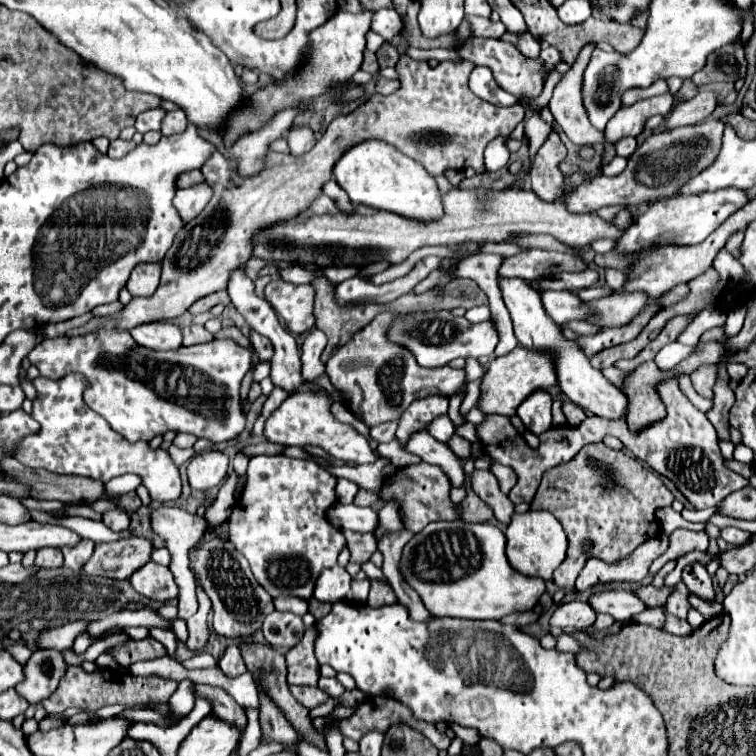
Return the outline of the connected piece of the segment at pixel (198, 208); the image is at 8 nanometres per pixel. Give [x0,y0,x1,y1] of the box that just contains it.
[174,183,212,223]

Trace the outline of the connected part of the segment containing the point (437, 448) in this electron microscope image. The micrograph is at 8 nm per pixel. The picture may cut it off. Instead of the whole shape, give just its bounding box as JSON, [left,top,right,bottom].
[406,433,466,487]

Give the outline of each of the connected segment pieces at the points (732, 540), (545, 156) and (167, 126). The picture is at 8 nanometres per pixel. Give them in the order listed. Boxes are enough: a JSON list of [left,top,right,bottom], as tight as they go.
[[720,526,750,545],[530,107,566,203],[162,109,188,135]]

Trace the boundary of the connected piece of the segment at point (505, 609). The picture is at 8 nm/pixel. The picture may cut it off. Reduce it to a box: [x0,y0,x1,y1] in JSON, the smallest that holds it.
[400,521,544,619]

